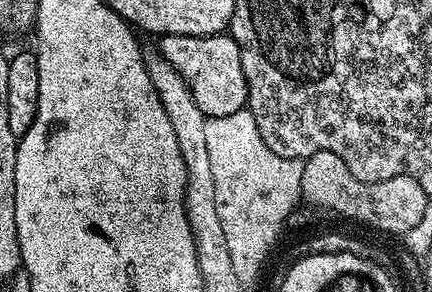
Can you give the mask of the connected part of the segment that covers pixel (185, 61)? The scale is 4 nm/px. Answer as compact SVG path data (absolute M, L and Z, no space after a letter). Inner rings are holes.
M229 33L220 35L164 35L156 46L168 61L172 61L176 73L184 77L196 105L200 105L207 119L228 117L228 113L243 110L248 103L248 85L244 77L244 65L240 61L240 49Z

